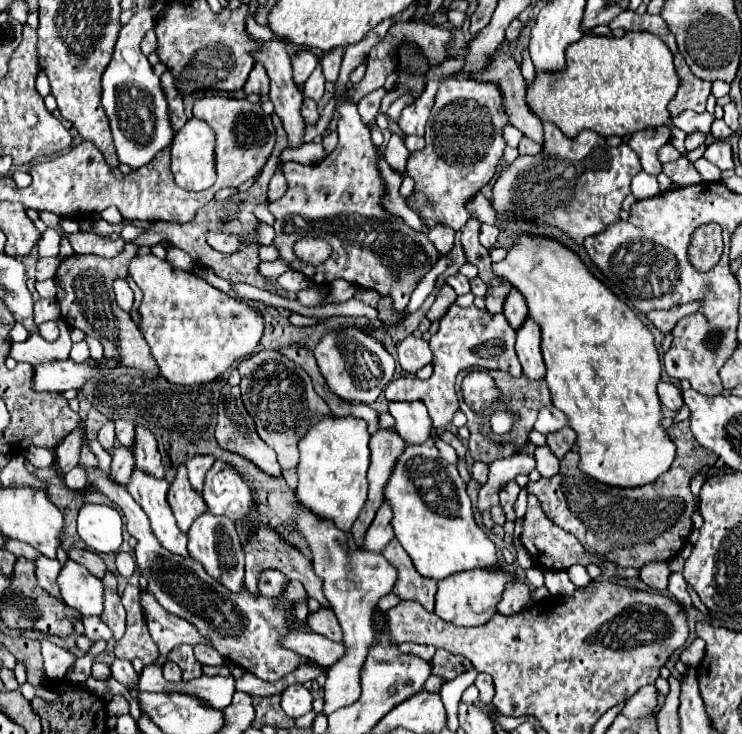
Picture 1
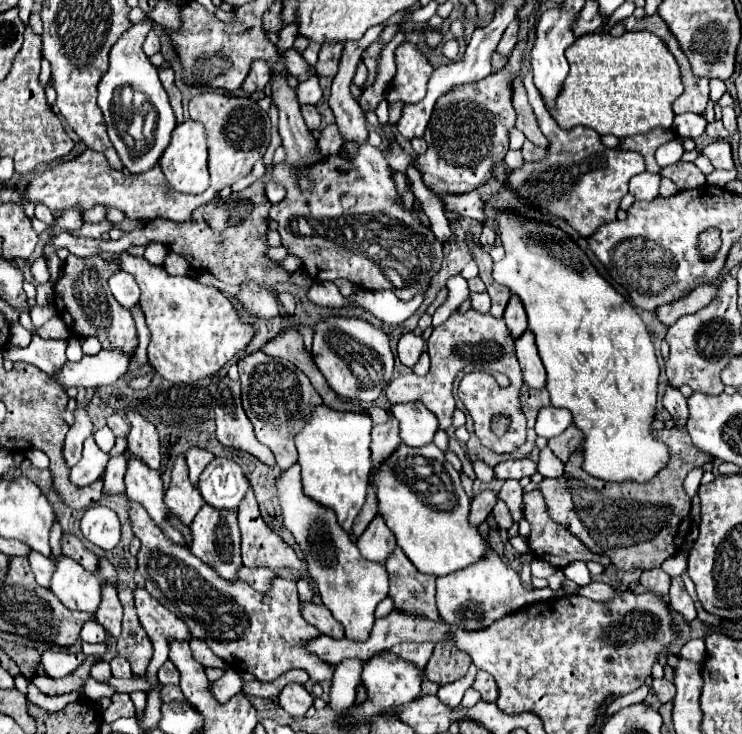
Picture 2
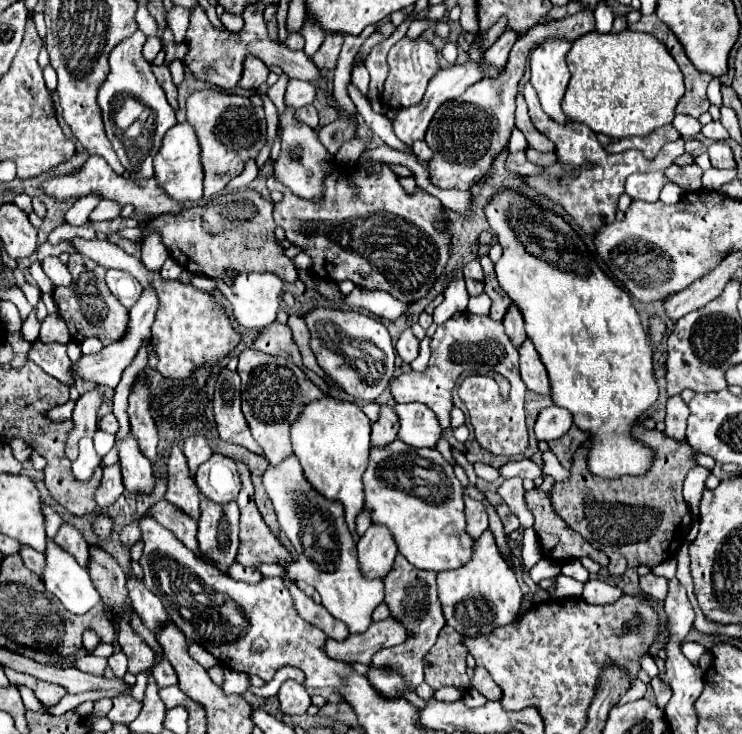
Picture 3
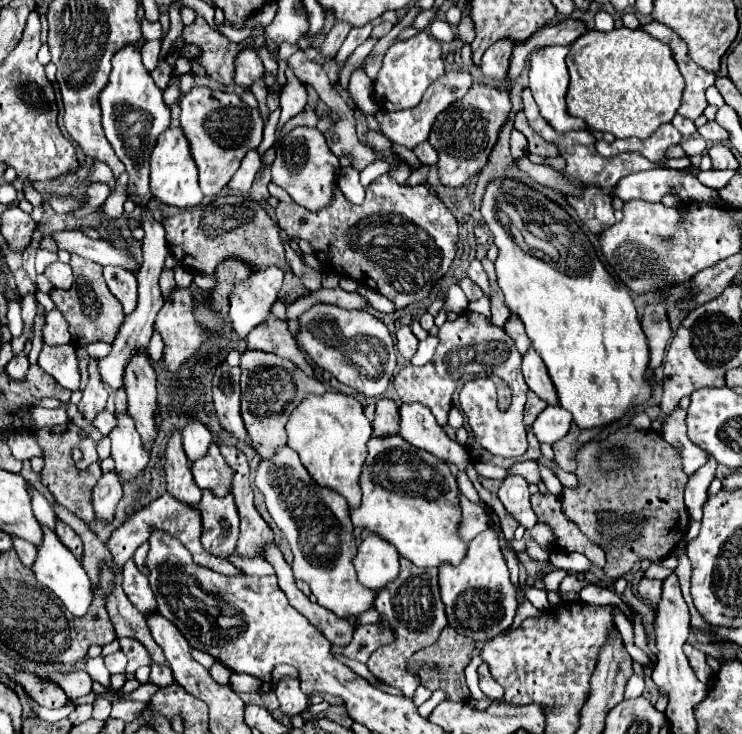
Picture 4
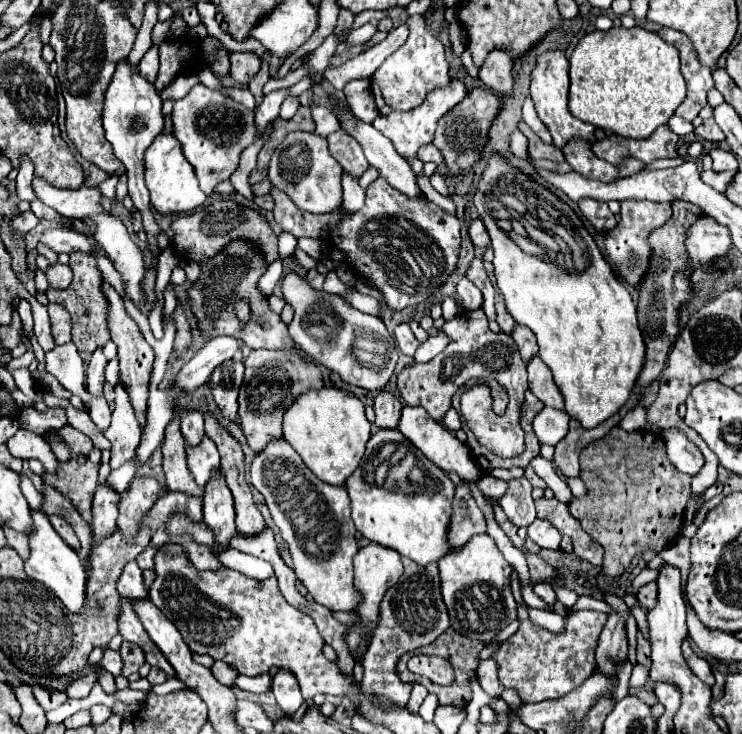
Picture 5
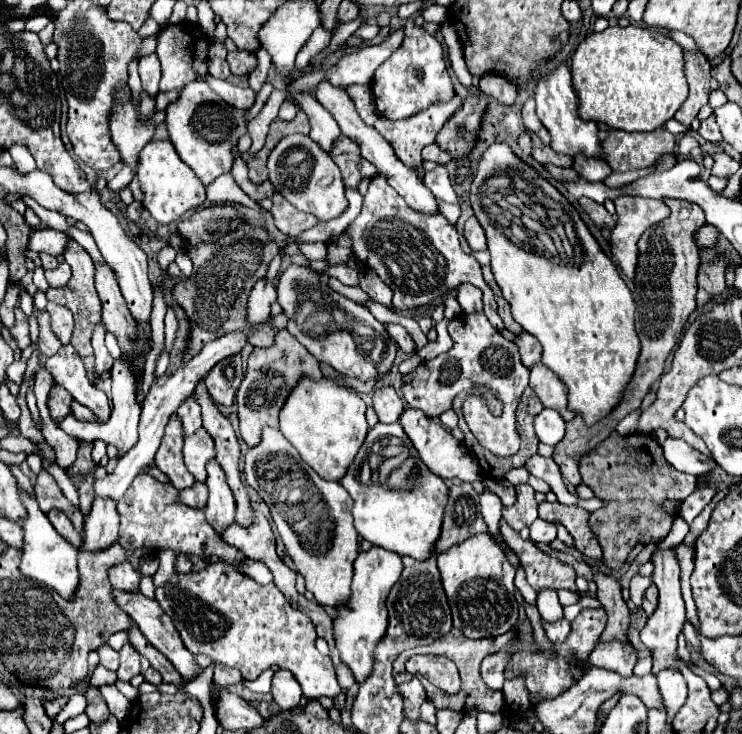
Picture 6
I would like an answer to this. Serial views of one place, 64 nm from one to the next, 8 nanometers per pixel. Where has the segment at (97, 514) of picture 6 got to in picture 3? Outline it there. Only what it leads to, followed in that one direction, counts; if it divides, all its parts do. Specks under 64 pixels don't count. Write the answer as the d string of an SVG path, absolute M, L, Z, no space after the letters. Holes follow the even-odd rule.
M112 464L112 466L104 466L104 476L102 476L102 484L96 490L96 502L100 508L108 508L110 504L114 504L118 500L118 496L124 492L124 484L122 484L122 474L120 474L120 464Z

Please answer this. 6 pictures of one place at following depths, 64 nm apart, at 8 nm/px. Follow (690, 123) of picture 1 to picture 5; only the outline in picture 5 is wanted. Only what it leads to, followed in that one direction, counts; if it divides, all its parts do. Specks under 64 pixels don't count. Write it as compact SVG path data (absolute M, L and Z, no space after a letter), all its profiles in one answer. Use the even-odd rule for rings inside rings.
M672 116L672 118L670 118L670 122L668 122L668 126L670 126L670 130L672 130L672 132L676 132L676 134L678 134L678 136L682 136L682 138L686 138L688 134L692 134L692 132L694 132L694 126L692 126L688 120L680 118L680 116Z

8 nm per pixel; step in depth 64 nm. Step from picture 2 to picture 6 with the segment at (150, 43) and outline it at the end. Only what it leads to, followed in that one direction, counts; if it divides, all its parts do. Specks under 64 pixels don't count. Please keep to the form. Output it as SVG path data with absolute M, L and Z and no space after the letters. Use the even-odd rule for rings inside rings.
M156 52L142 56L140 60L140 78L142 78L142 86L146 92L150 92L152 96L158 94L158 82L160 82L160 60L156 56Z

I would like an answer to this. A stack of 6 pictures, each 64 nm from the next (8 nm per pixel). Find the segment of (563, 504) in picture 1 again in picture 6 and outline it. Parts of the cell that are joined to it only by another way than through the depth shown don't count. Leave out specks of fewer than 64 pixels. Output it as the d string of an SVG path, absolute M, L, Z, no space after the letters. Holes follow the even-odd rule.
M612 432L602 444L598 444L592 452L580 458L580 476L582 476L582 482L592 488L594 496L604 500L604 506L590 514L588 524L604 550L604 564L610 566L612 570L622 568L622 564L626 562L628 554L636 544L660 544L666 538L676 516L662 508L664 500L682 502L696 490L696 476L682 474L676 468L672 468L664 460L662 446L650 434L642 434L642 432L634 432L630 436Z

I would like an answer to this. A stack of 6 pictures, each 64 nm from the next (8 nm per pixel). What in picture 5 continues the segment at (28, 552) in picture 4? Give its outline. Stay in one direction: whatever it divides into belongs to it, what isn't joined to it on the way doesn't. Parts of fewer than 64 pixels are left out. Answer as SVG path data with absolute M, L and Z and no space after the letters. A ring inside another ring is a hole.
M4 528L4 534L6 534L6 540L8 540L8 546L12 546L22 560L28 560L28 536L20 534L12 528Z

